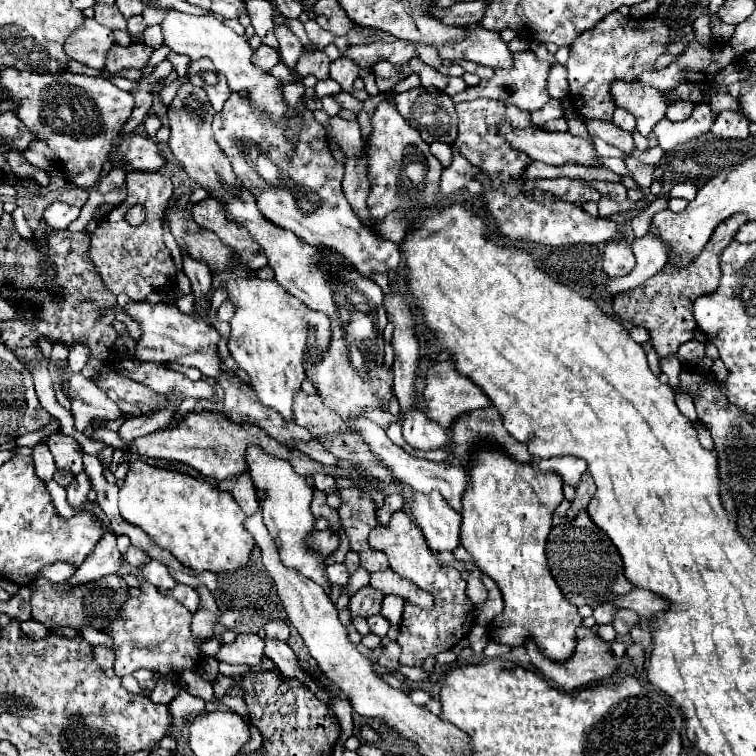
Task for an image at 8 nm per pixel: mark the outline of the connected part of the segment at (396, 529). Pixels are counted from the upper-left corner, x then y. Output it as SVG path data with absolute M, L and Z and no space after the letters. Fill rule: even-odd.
M406 510L394 512L388 526L378 524L370 532L370 546L376 550L382 550L388 556L390 568L394 568L394 572L404 574L406 578L414 580L422 590L426 590L434 596L432 610L422 610L422 608L406 602L400 634L396 640L402 648L400 664L418 666L428 656L436 656L440 652L450 650L454 644L458 644L470 632L470 628L474 624L474 608L470 606L470 600L464 594L466 582L462 580L462 576L456 568L440 566L438 558L430 552L430 548L426 546L426 542L422 538L422 532L412 522L412 518Z

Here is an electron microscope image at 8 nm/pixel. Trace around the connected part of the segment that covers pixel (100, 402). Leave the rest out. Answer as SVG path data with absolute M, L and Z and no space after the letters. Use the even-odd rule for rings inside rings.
M82 374L70 376L70 388L66 392L72 412L74 412L74 428L82 432L90 418L102 418L102 420L118 420L124 416L124 412L118 408L116 402L112 402L106 392L102 392L92 380L82 378Z

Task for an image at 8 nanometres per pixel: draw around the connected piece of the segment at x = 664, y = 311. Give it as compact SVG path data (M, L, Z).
M734 214L734 216L726 218L722 224L718 224L718 230L714 230L710 242L694 258L694 262L690 262L684 268L678 268L676 264L666 264L666 268L662 268L658 274L648 278L642 286L626 290L626 292L618 292L614 296L614 314L620 320L646 328L652 336L652 346L656 348L660 358L664 358L668 354L676 354L684 342L694 338L698 326L692 316L692 304L698 296L710 294L712 290L718 288L720 276L722 276L720 256L722 256L724 248L734 240L738 228L746 222L748 220L744 214Z

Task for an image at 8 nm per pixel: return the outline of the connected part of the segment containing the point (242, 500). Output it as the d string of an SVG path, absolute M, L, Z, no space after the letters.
M242 476L238 480L223 480L217 484L217 488L221 491L228 491L234 496L234 500L242 506L242 510L246 514L252 514L254 508L258 508L258 500L254 498L254 484L248 476Z

